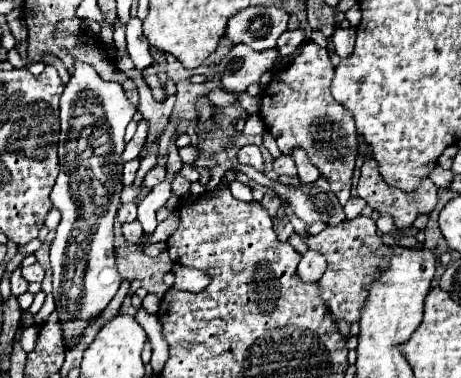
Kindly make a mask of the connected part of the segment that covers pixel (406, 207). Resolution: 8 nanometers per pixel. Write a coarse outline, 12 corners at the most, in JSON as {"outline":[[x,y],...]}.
{"outline":[[374,159],[362,165],[358,195],[390,215],[398,229],[430,215],[438,187],[424,179],[414,193],[384,183]]}

